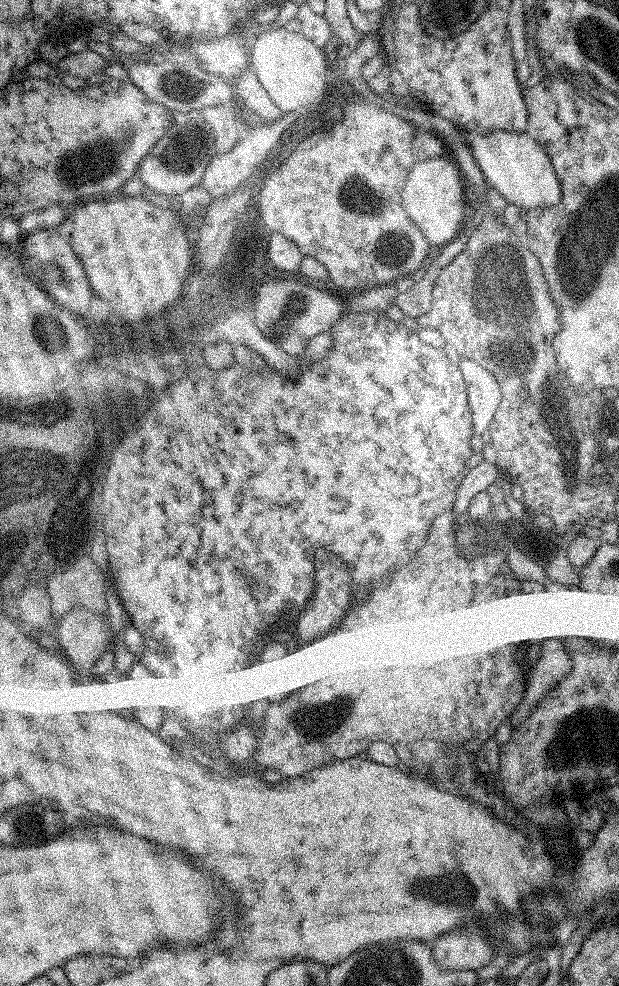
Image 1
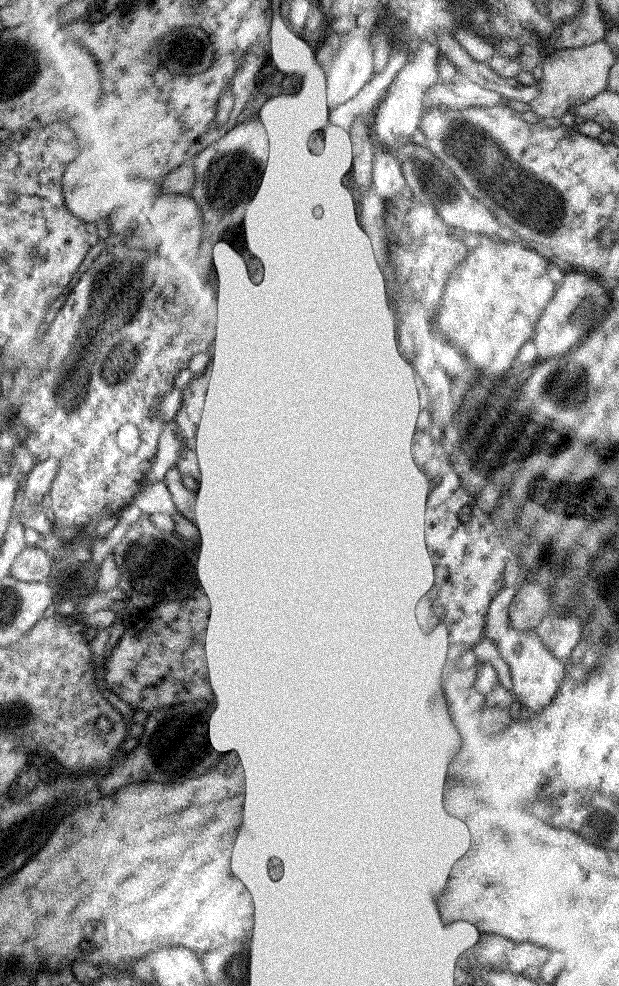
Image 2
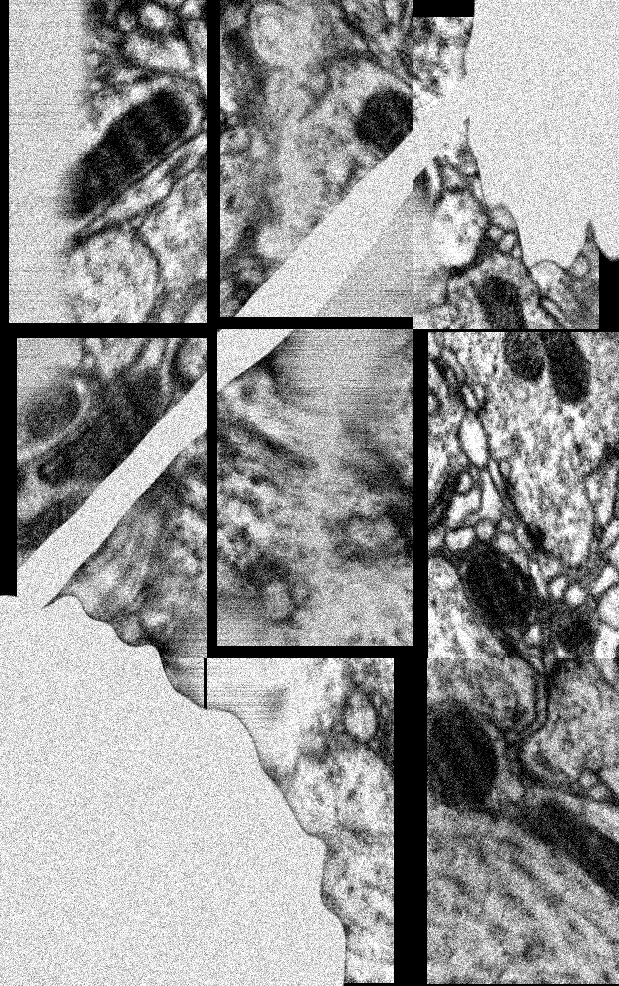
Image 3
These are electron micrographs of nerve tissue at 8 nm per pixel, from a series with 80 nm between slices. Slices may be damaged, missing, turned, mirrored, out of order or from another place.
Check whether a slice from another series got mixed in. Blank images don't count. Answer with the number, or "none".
none

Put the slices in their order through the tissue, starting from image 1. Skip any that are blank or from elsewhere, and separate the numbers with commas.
1, 2, 3

